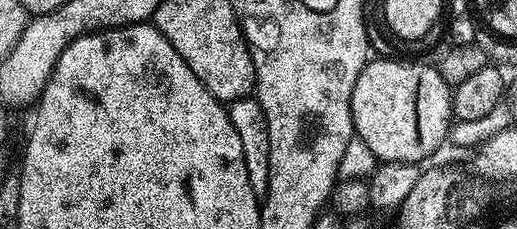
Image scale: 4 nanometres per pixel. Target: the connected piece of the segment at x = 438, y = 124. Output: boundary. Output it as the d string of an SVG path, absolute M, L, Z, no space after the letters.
M378 59L367 62L366 68L360 73L360 77L356 81L356 85L352 89L352 97L350 98L350 116L354 122L354 133L357 138L364 141L364 145L368 145L368 149L372 149L375 160L382 163L411 163L421 164L421 159L426 159L438 146L443 142L447 142L450 129L452 126L452 88L442 80L437 66L426 63L397 63L394 59Z

